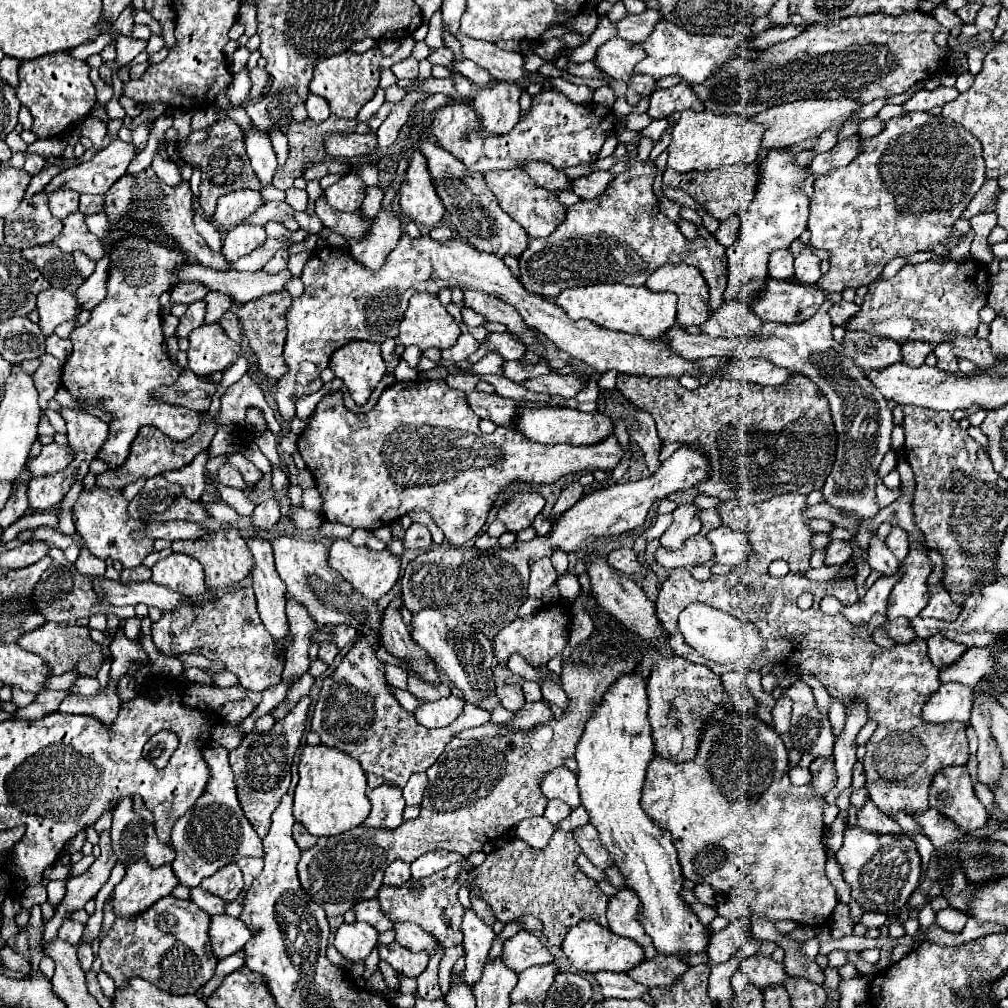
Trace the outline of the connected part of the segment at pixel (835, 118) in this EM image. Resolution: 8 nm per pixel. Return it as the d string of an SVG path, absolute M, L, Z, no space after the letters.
M841 98L841 100L797 100L797 102L789 102L789 104L781 104L781 106L773 106L749 120L767 126L765 134L763 134L763 142L761 148L763 150L771 150L771 148L781 148L781 146L793 146L803 142L805 138L817 136L827 128L841 128L845 124L845 120L851 116L851 112L855 112L857 108L861 108L859 102L853 102L849 98Z

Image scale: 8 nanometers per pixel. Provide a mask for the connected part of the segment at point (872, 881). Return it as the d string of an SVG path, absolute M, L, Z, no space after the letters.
M847 826L845 842L835 854L843 870L845 882L851 886L851 896L871 912L897 912L905 908L911 892L917 888L921 874L921 858L917 846L905 834L877 836L861 830L859 826Z

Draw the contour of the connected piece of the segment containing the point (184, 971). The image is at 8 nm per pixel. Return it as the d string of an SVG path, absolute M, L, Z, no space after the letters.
M165 896L135 920L115 920L113 928L101 940L101 970L105 970L117 986L121 986L131 976L143 976L147 982L169 994L197 994L213 978L217 966L217 958L209 942L209 922L211 916L205 914L205 910L201 910L199 906L193 906L193 902L179 900L175 896Z

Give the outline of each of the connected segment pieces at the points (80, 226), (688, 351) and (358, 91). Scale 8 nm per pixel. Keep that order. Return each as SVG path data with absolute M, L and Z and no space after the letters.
M73 212L63 220L63 230L53 240L53 244L65 252L83 250L95 262L107 254L103 242L95 234L89 232L89 228L85 224L85 214L81 214L81 212Z
M825 300L825 304L821 306L821 310L807 322L803 324L775 324L775 322L765 322L763 332L759 332L757 336L751 338L711 338L707 334L689 334L687 330L673 326L669 332L665 332L661 338L665 342L669 342L669 350L675 350L675 354L681 354L689 360L699 360L699 358L707 358L707 356L727 356L727 358L753 358L753 356L763 356L767 360L771 360L775 366L781 368L789 368L793 372L805 374L811 382L817 384L817 388L827 396L829 406L831 406L831 416L833 416L833 424L837 430L837 456L835 456L835 464L831 474L825 480L823 486L823 494L825 500L831 506L837 506L841 510L847 512L855 512L859 522L871 522L877 512L881 510L877 504L877 496L875 496L875 482L877 482L877 468L883 460L883 456L893 450L891 448L891 430L895 426L893 422L893 414L891 408L887 406L887 400L881 398L881 392L877 390L877 386L873 386L873 382L869 382L869 378L865 378L865 372L851 360L845 358L841 344L835 342L831 330L831 318L827 314L827 310L833 306L833 302Z
M410 36L402 40L397 51L388 57L381 56L379 48L367 50L363 54L347 50L347 52L341 52L337 56L329 56L329 58L325 58L323 62L319 62L315 66L309 90L313 94L317 94L317 96L323 96L329 102L331 112L335 116L339 116L339 118L355 118L359 114L359 110L375 96L375 90L379 86L381 70L388 69L393 64L410 57L415 45L416 41Z

